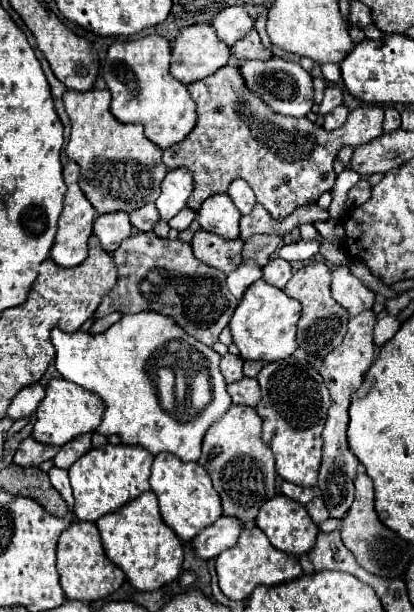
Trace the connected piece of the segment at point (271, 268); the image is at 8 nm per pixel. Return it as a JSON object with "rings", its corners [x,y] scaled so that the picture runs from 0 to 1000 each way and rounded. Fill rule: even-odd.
{"rings":[[[667,420],[667,423],[652,423],[647,433],[638,436],[638,459],[671,469],[671,472],[686,472],[686,466],[700,459],[705,453],[705,436],[696,426]]]}

